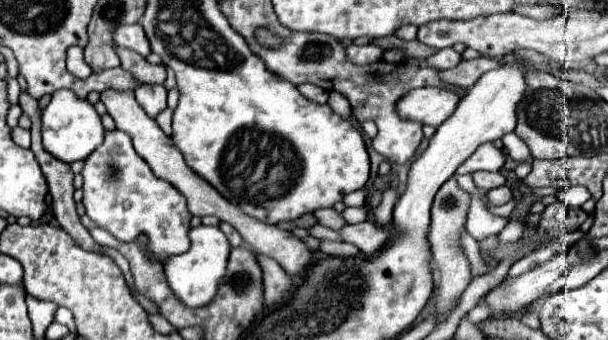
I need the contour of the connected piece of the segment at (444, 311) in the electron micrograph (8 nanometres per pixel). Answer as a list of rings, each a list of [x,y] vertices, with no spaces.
[[[449,178],[437,192],[435,200],[433,200],[433,208],[431,208],[431,230],[429,230],[429,242],[431,242],[431,250],[433,250],[433,260],[439,268],[439,288],[435,294],[435,312],[439,320],[445,320],[445,316],[453,310],[453,306],[457,304],[457,300],[461,298],[463,290],[467,288],[467,284],[471,282],[471,272],[469,272],[469,262],[463,254],[461,242],[459,242],[459,234],[465,228],[465,218],[467,218],[467,210],[469,210],[469,194],[463,192],[457,186],[455,178]]]

